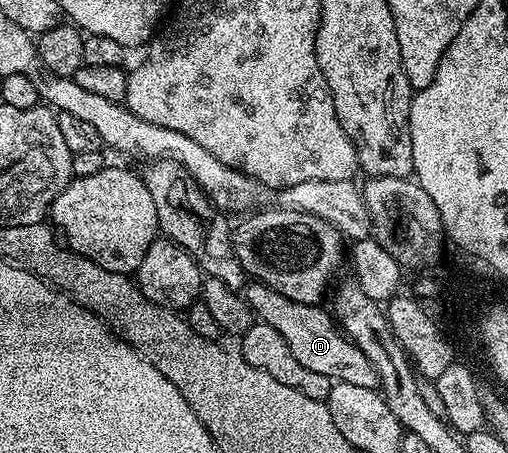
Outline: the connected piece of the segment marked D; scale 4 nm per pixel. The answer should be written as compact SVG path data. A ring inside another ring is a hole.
M256 279L246 284L243 296L253 309L253 316L257 321L267 322L275 327L275 331L279 331L279 335L283 335L283 339L287 339L287 347L291 347L295 359L299 359L303 367L319 371L319 375L327 375L334 383L342 381L358 387L378 388L377 372L375 367L371 367L371 359L367 359L367 355L363 355L363 351L355 347L353 340L346 337L328 308L287 299L287 295Z

